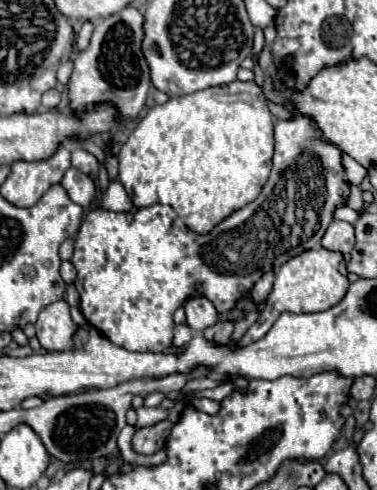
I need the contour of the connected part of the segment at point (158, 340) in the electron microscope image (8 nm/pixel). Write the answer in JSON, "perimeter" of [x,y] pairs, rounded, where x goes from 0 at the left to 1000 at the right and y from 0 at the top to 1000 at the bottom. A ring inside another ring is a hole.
{"perimeter":[[[788,237],[788,241],[777,241],[777,245],[735,245],[735,253],[729,253],[729,318],[724,318],[724,343],[719,343],[719,359],[714,359],[708,376],[698,380],[692,396],[687,396],[671,412],[660,412],[655,420],[623,429],[623,433],[618,433],[607,445],[597,445],[565,473],[538,478],[538,482],[507,473],[507,469],[491,461],[491,453],[459,433],[459,424],[454,424],[454,420],[432,420],[432,416],[411,416],[411,420],[395,420],[395,424],[369,424],[358,437],[353,437],[353,433],[310,437],[310,433],[289,433],[289,429],[273,429],[273,424],[241,429],[241,433],[225,441],[225,449],[220,449],[210,473],[204,473],[199,514],[194,514],[194,527],[188,527],[188,539],[204,547],[199,588],[204,588],[210,604],[215,604],[215,637],[220,637],[220,645],[231,649],[231,657],[236,657],[241,665],[252,665],[252,669],[257,669],[279,690],[289,690],[300,702],[310,702],[310,706],[321,706],[321,710],[332,710],[332,714],[342,714],[342,718],[390,718],[390,714],[401,714],[401,718],[438,718],[443,706],[454,702],[454,690],[459,690],[459,637],[491,616],[491,608],[538,600],[538,604],[549,604],[549,608],[570,620],[570,629],[576,629],[581,637],[602,637],[602,633],[613,633],[613,629],[623,624],[629,608],[634,608],[639,600],[650,600],[655,592],[666,592],[671,580],[698,563],[698,555],[724,551],[740,531],[745,531],[745,543],[751,543],[751,539],[756,539],[761,531],[772,531],[782,518],[798,518],[804,510],[820,510],[820,506],[841,506],[846,494],[851,494],[851,486],[857,486],[857,478],[862,478],[862,469],[867,469],[867,461],[873,461],[873,453],[878,453],[883,429],[899,424],[899,420],[910,420],[910,416],[915,416],[915,404],[920,404],[920,396],[926,396],[926,380],[920,380],[920,371],[915,371],[915,351],[910,351],[910,339],[905,339],[905,306],[899,306],[894,298],[883,298],[883,294],[862,294],[862,290],[851,286],[851,278],[857,278],[857,273],[846,269],[846,261],[841,261],[841,257],[830,253],[830,245],[820,245],[814,237]]]}

